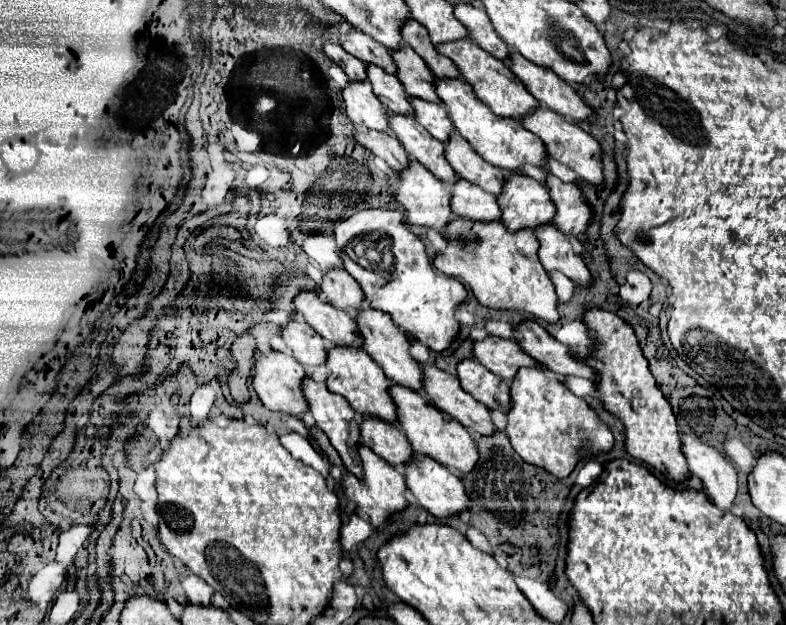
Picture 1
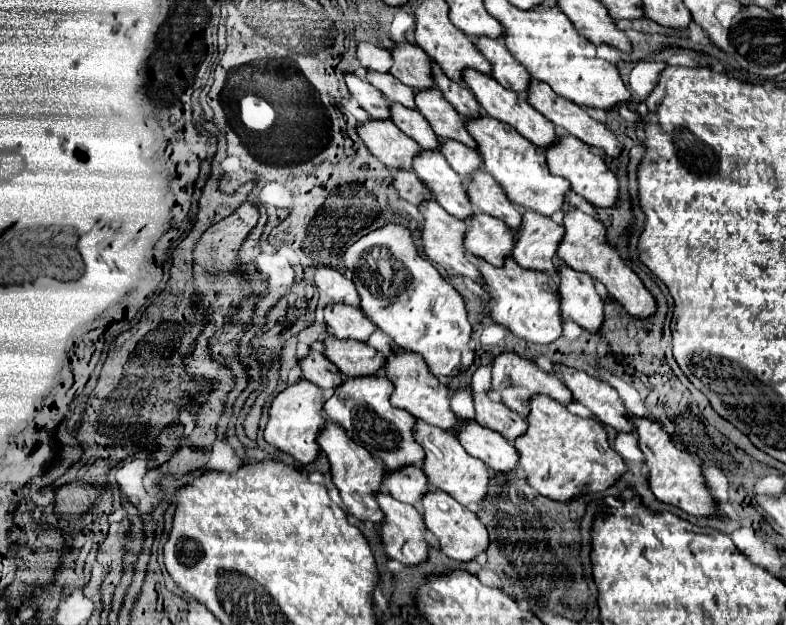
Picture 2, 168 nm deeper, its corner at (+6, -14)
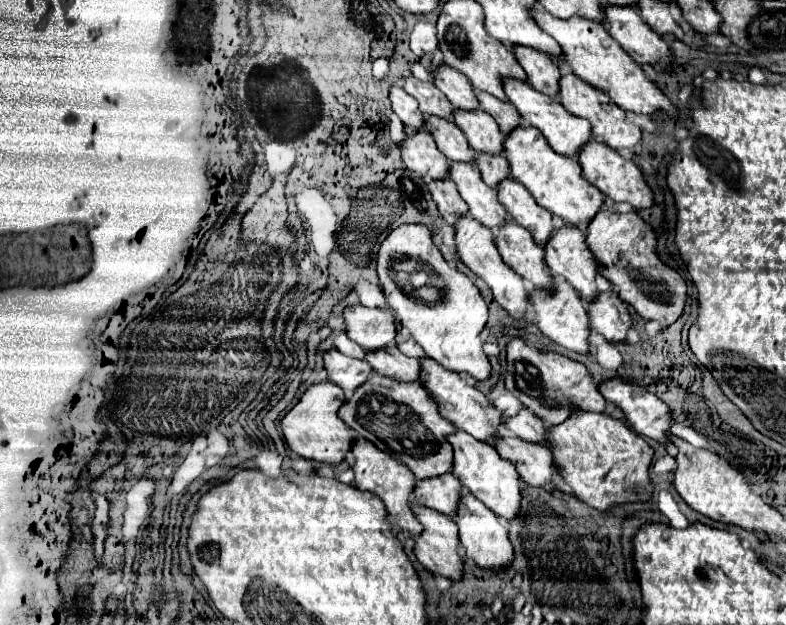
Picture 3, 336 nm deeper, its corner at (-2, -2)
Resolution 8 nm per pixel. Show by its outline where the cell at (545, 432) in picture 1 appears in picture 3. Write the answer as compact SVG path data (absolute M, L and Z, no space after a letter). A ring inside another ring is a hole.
M569 406L571 416L557 426L547 428L545 436L551 446L555 474L571 486L573 494L597 508L607 510L613 504L651 500L653 486L649 482L647 470L653 458L653 448L639 438L625 422L597 412L581 412L577 406Z

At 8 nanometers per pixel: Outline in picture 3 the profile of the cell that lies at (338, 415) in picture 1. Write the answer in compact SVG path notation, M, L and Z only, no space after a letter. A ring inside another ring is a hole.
M357 438L351 446L351 454L355 456L355 464L353 464L353 474L355 474L355 486L359 490L367 490L371 494L377 494L387 508L387 520L393 526L399 526L405 532L411 534L419 534L421 532L421 524L417 522L417 518L413 516L409 502L413 498L413 486L415 486L415 476L411 474L411 470L397 462L391 454L385 454L383 450L379 450L377 446L373 446L369 440L365 438Z

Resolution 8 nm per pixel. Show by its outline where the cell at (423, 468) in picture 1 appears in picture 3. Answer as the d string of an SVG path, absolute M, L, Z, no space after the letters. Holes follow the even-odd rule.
M463 492L457 514L453 516L453 522L457 522L459 542L463 544L467 558L471 558L477 566L499 570L513 560L513 546L509 544L509 538L507 538L507 526L497 518L497 514L485 508L483 502L479 502L473 494Z

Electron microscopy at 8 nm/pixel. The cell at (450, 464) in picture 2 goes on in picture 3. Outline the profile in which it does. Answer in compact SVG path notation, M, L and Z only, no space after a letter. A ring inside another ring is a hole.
M457 430L449 434L449 444L453 446L453 470L451 470L453 476L465 488L469 488L469 492L475 498L479 498L489 510L505 516L507 520L515 518L519 514L519 502L521 502L521 490L523 490L523 484L519 480L515 466L509 460L503 460L491 444L475 440L467 432Z

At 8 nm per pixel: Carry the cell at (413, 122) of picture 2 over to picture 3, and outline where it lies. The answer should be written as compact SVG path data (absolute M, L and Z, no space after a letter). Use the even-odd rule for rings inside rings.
M425 116L425 130L429 134L433 134L437 148L449 160L459 160L459 162L473 162L475 160L475 150L469 148L465 134L453 122L445 122L445 118Z

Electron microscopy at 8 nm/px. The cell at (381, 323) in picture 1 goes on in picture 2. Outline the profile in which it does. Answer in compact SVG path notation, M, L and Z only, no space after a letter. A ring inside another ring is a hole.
M407 352L391 354L387 358L385 372L387 372L387 378L395 384L395 392L391 398L393 408L407 410L415 418L419 418L427 424L439 426L441 430L447 430L447 432L461 426L461 416L457 416L449 406L449 388L431 374L429 366L425 364L425 360L419 354L407 354Z

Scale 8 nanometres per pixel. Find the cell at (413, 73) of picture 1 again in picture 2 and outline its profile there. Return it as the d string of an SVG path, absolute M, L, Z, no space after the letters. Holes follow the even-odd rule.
M421 90L421 94L415 94L415 102L417 110L443 140L457 140L469 148L477 148L477 142L467 132L465 118L443 98L439 90Z

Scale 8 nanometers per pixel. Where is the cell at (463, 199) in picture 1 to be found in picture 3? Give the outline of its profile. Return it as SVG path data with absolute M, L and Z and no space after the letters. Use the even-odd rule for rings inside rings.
M507 220L495 234L495 246L511 270L531 280L535 288L551 290L551 272L543 260L543 248L533 242L529 230Z

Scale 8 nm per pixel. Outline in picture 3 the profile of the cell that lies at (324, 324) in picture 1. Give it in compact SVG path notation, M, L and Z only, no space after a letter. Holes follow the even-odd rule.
M385 346L385 350L375 350L373 354L365 354L365 360L381 376L405 382L417 380L419 376L419 360L405 356L397 346Z

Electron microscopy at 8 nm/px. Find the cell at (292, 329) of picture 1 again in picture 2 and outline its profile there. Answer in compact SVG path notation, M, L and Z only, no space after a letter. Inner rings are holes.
M323 354L307 356L305 360L299 362L299 366L303 368L305 380L317 384L323 390L327 390L327 388L335 390L337 386L341 386L347 380L347 376L341 370L337 370L337 366Z

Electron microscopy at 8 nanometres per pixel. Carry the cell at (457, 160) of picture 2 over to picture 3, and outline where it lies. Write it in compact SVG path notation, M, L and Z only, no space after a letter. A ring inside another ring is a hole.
M477 152L477 162L473 166L479 170L483 182L491 188L495 188L503 178L509 176L509 162L505 160L503 154L481 154L481 152Z

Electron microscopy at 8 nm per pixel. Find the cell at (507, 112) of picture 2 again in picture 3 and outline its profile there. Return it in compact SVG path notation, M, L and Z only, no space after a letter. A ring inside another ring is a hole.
M507 78L501 80L503 82L503 90L507 94L507 100L517 108L517 112L521 114L523 124L527 126L535 126L541 130L541 134L547 138L549 146L565 156L577 154L581 150L581 146L585 146L585 142L591 140L591 126L589 122L585 122L585 118L577 118L573 114L569 114L557 98L549 98L541 92L537 92L535 88L531 88L527 82L517 80L517 78Z

